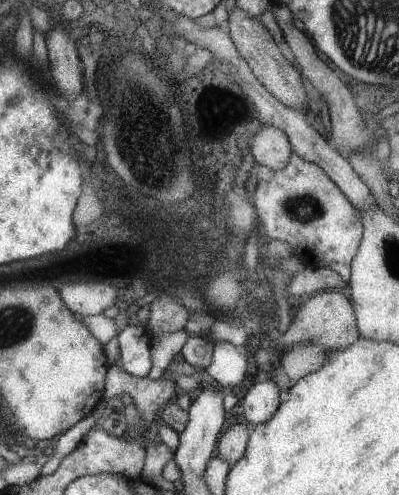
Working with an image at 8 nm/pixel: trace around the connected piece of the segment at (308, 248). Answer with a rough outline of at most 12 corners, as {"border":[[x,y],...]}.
{"border":[[292,151],[254,189],[270,238],[349,282],[359,211]]}

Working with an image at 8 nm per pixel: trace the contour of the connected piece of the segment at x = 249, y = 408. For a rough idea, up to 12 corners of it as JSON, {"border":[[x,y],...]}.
{"border":[[272,378],[254,384],[240,409],[252,424],[270,421],[281,390]]}

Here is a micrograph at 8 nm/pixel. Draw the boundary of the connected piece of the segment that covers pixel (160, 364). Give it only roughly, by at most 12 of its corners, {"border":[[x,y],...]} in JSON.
{"border":[[182,329],[152,337],[153,365],[147,377],[160,378],[180,354],[189,333]]}

